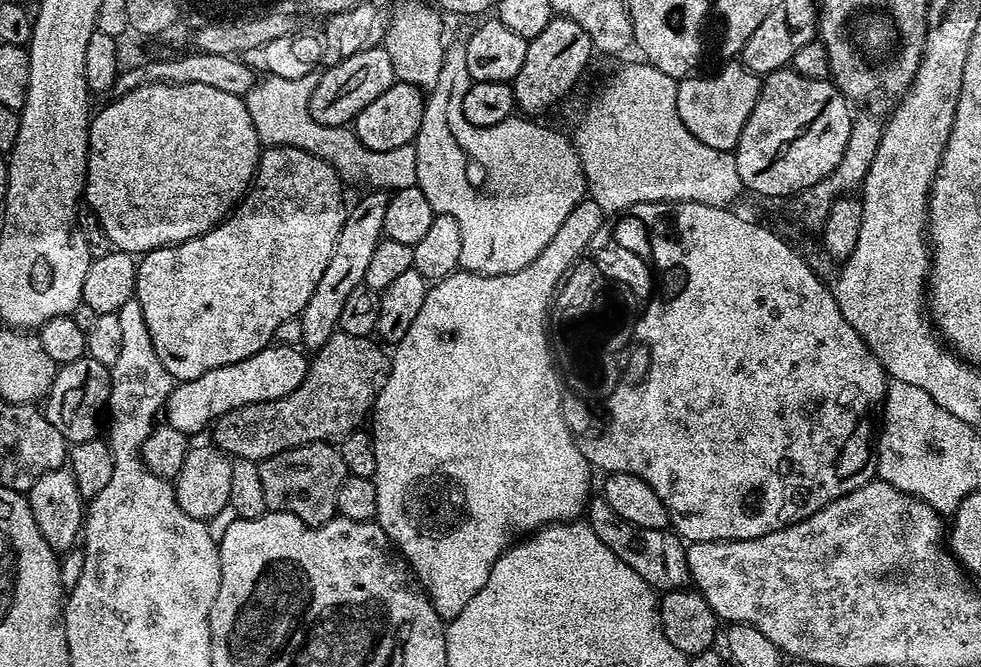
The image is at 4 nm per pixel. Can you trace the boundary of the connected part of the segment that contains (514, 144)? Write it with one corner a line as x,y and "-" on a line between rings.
463,42
449,43
444,50
442,70
438,70
438,82
427,93
420,129
414,141
418,170
415,187
426,194
430,206
438,214
450,214
462,230
462,258
460,268
465,272
497,276
514,274
542,250
558,234
558,226
570,218
570,210
578,206
586,196
586,181
573,141
552,128
532,124
528,132
504,132
482,126
470,126
466,114
462,114
462,98
473,84
466,70
466,46

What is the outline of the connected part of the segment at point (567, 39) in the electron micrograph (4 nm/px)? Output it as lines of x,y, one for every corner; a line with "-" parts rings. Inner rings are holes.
553,15
546,30
528,41
522,70
518,70
510,82
517,109
521,113
544,112
554,107
579,82
591,56
594,56
594,49
590,34
586,34
578,22
568,20
565,16

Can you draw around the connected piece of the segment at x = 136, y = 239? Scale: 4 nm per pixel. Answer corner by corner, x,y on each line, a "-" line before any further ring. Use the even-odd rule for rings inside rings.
147,84
146,86
138,86
134,90
130,90
125,96
113,99
113,104
108,104
100,113
91,117
88,126
88,174
84,178
84,191
82,193
83,199
88,202
93,208
93,215
96,216
98,223
100,223
101,230
108,236
109,245
113,249
121,252
130,252
133,254
143,254
146,252
153,252
156,248
166,248
169,244
181,244
195,236
201,236
203,232
208,232
210,229
216,227
221,220
225,219
231,213
232,209
244,199
245,192
248,191
253,176
256,174
256,165
260,162
260,154
262,145
258,134
254,130
254,122
250,122
250,110
246,103
245,97
235,96
234,94
226,94
226,90
214,90
214,86
198,86
197,84

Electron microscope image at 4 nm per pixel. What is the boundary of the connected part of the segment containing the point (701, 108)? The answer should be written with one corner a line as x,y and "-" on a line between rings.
728,62
721,72
713,76
700,75
689,74
677,83
678,118
682,118
682,126
686,126
698,142
706,142
706,146
714,146
714,150
719,152
732,152
738,138
742,138
742,130
746,126
746,118
750,118
750,110
754,110
754,102
758,102
761,77
739,62

